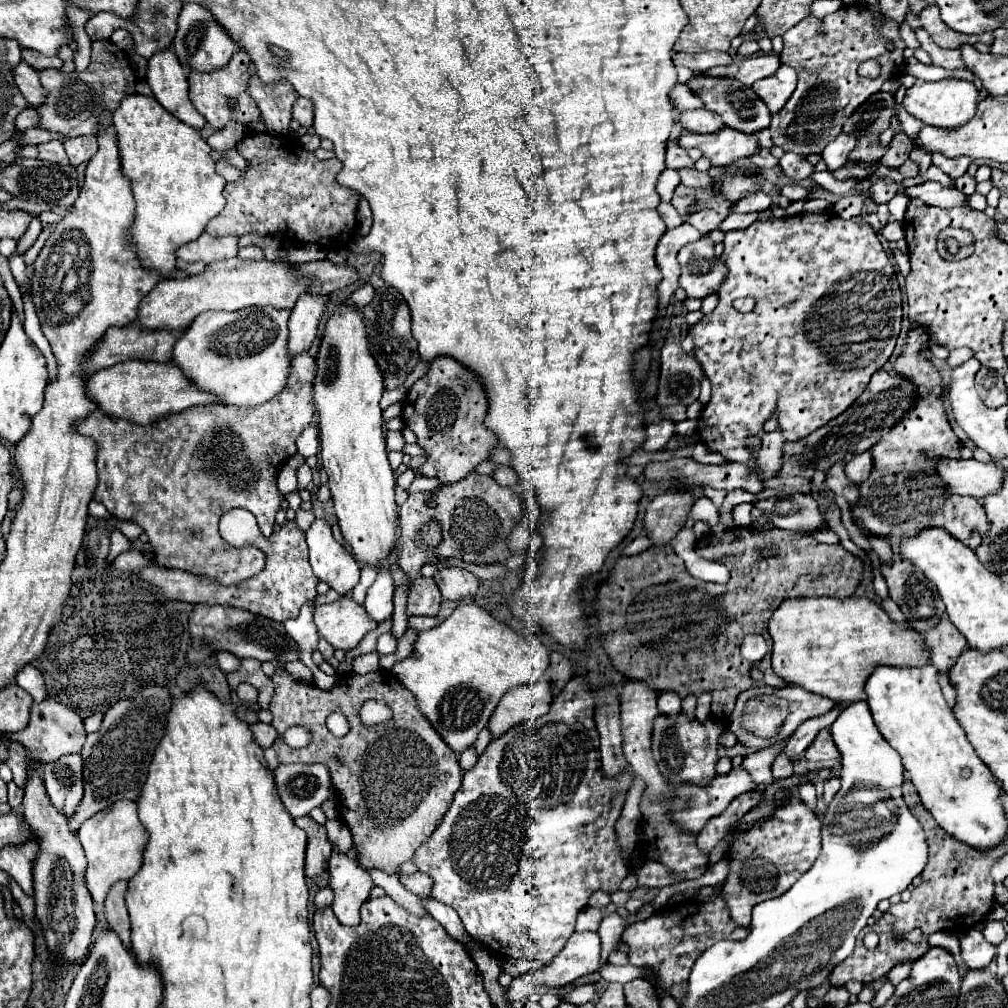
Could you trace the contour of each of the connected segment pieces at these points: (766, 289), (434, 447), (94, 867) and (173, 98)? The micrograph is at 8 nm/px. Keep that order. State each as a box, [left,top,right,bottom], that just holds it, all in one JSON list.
[[688,211,902,481],[402,355,500,485],[76,801,146,905],[146,49,206,129]]

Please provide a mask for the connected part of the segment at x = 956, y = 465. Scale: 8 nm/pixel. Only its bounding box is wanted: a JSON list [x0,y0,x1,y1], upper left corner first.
[936,459,1002,499]

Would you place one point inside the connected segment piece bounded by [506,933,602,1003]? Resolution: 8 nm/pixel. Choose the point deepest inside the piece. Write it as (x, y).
(581, 956)

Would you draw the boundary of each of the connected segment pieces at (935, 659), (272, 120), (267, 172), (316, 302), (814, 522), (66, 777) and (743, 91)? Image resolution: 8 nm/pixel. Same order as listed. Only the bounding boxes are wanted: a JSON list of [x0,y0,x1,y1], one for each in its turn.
[[924,617,966,677],[246,73,298,135],[208,133,362,247],[288,293,328,357],[754,493,822,533],[42,753,84,819],[686,75,770,133]]

